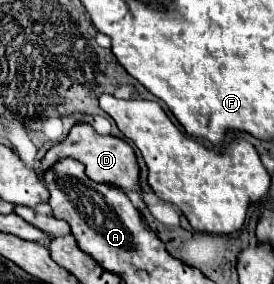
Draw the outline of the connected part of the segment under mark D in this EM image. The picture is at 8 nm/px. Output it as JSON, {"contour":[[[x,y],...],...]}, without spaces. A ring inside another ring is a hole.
{"contour":[[[85,122],[75,124],[63,142],[51,146],[45,158],[41,160],[39,174],[43,174],[47,168],[51,168],[61,158],[79,160],[85,166],[85,174],[95,182],[115,184],[127,192],[139,192],[139,166],[137,166],[133,148],[121,138],[115,138],[111,134],[99,134],[91,124],[85,124]]]}

